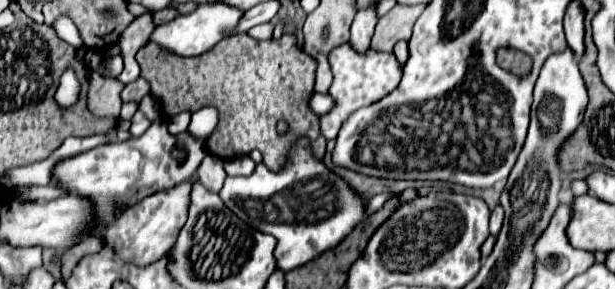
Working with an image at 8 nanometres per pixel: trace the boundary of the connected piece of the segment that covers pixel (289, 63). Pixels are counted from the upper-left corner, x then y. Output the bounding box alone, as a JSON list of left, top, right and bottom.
[136,33,326,171]

